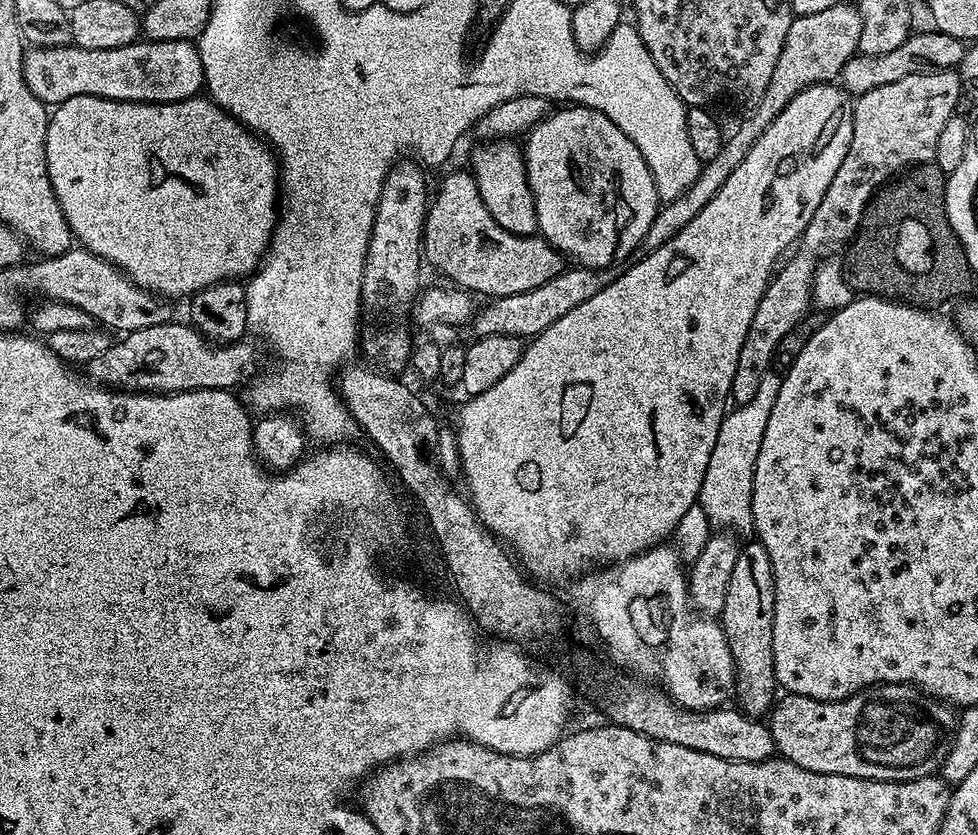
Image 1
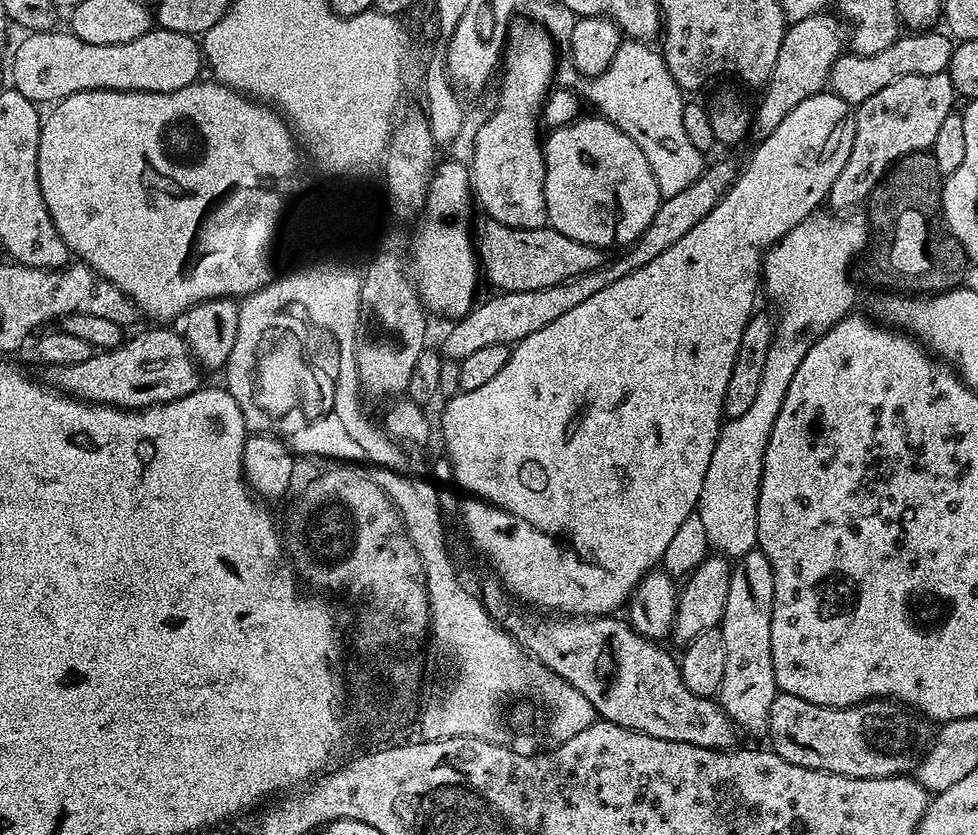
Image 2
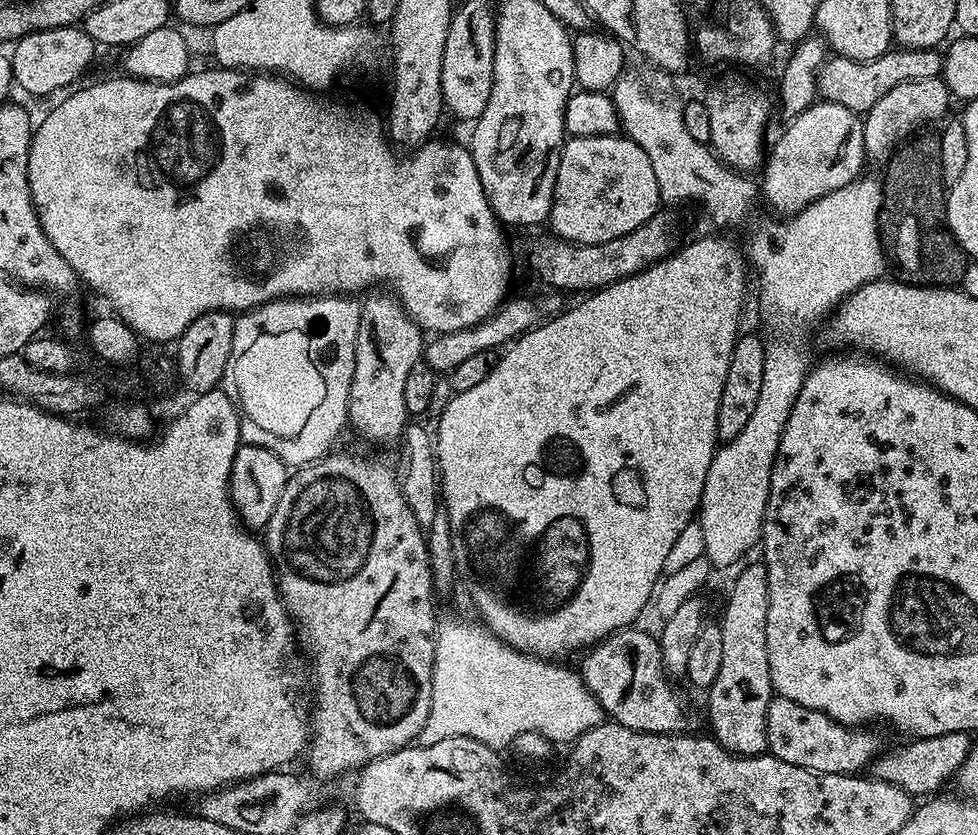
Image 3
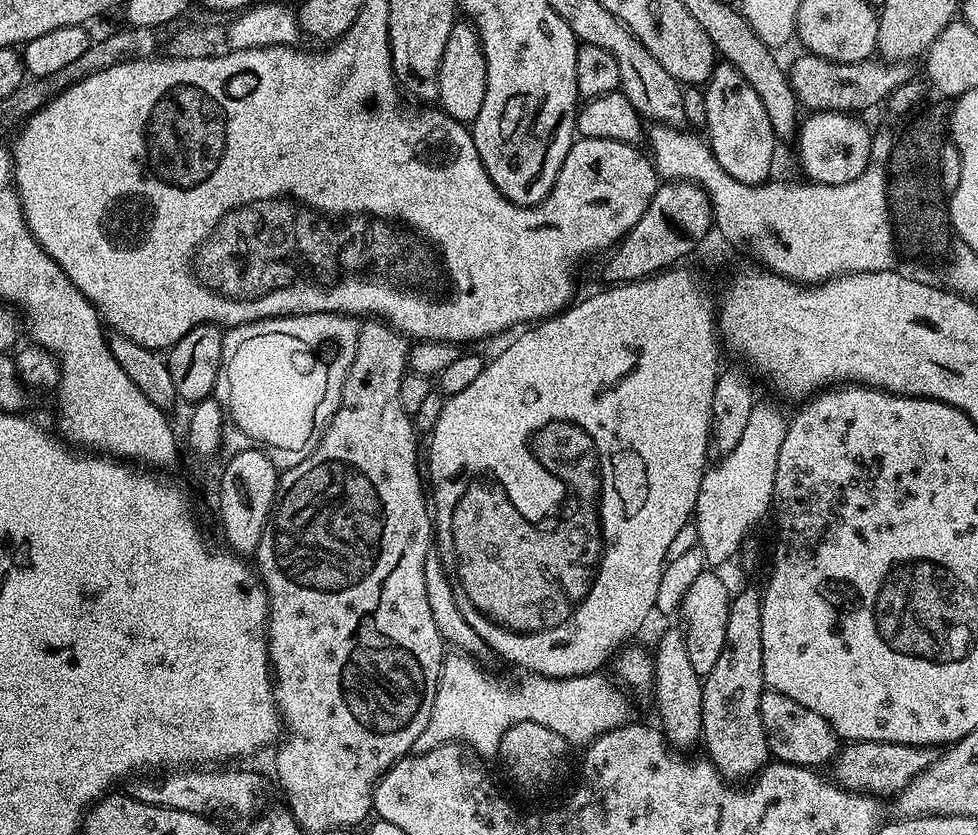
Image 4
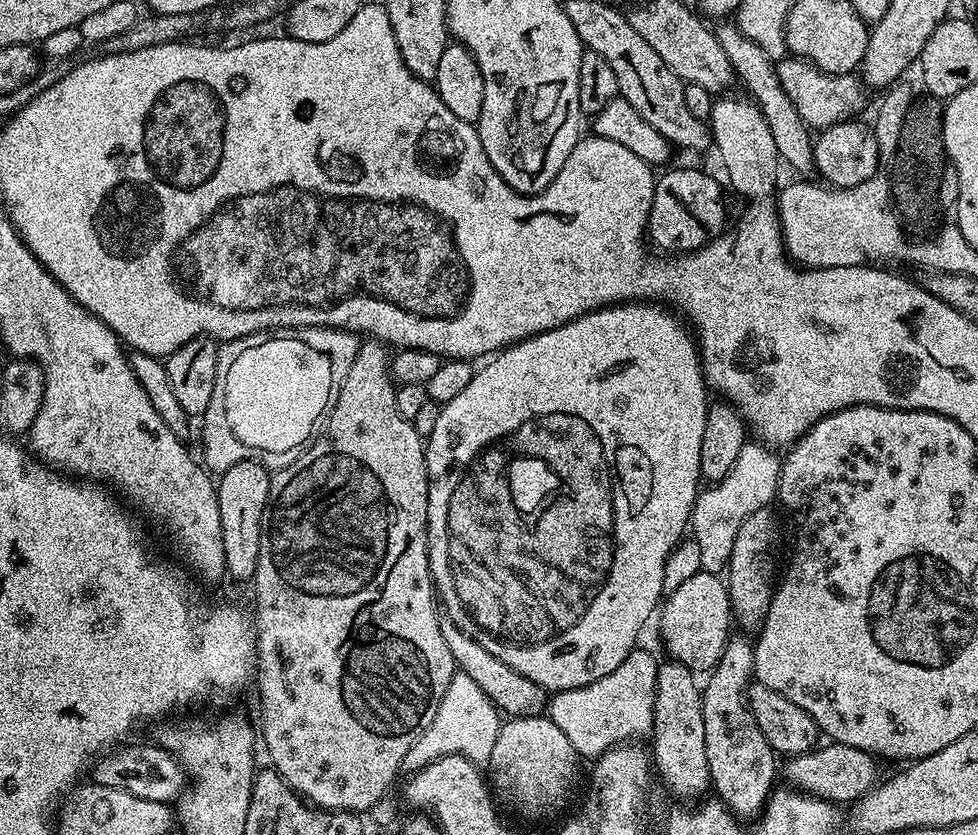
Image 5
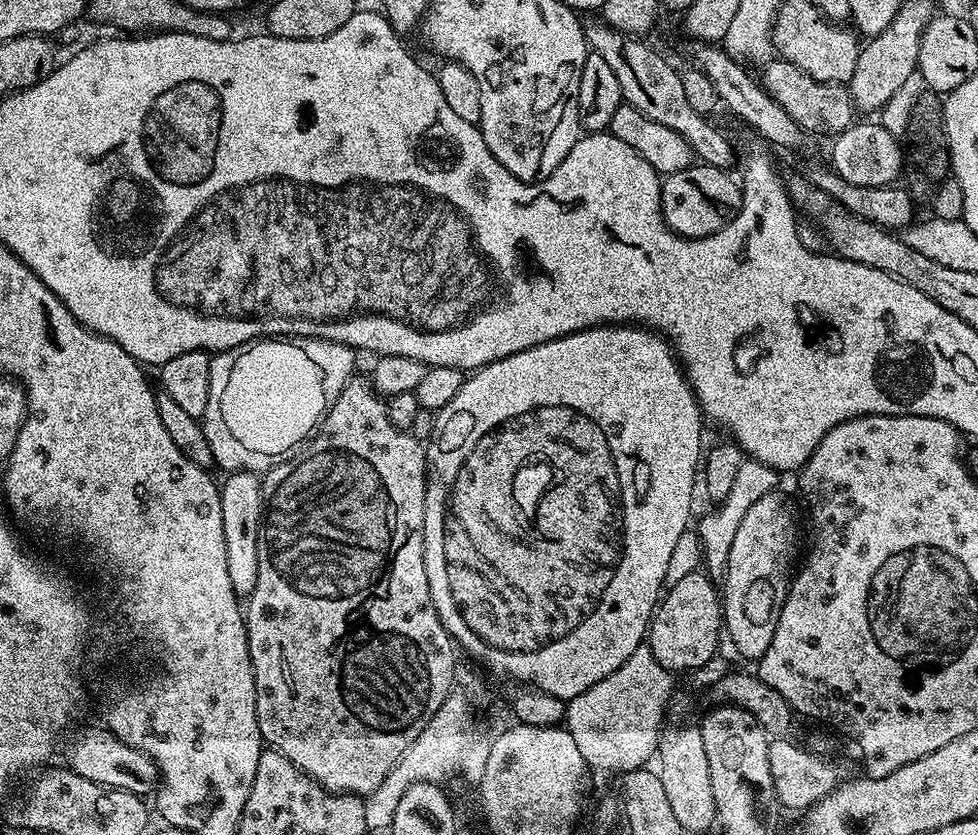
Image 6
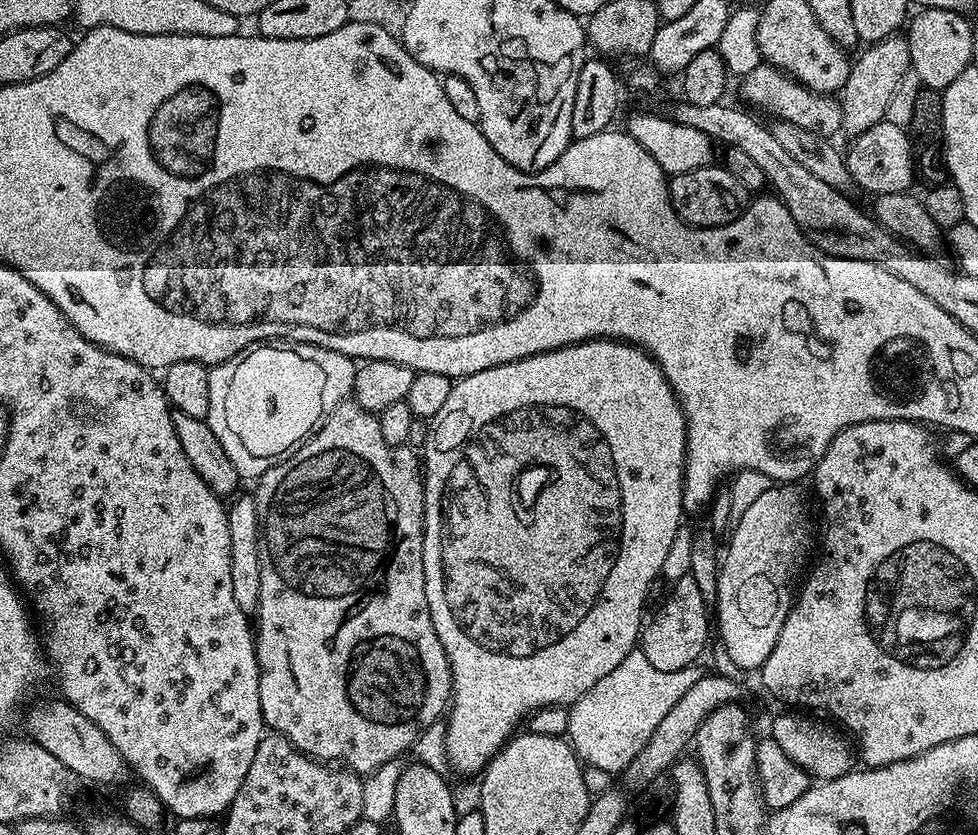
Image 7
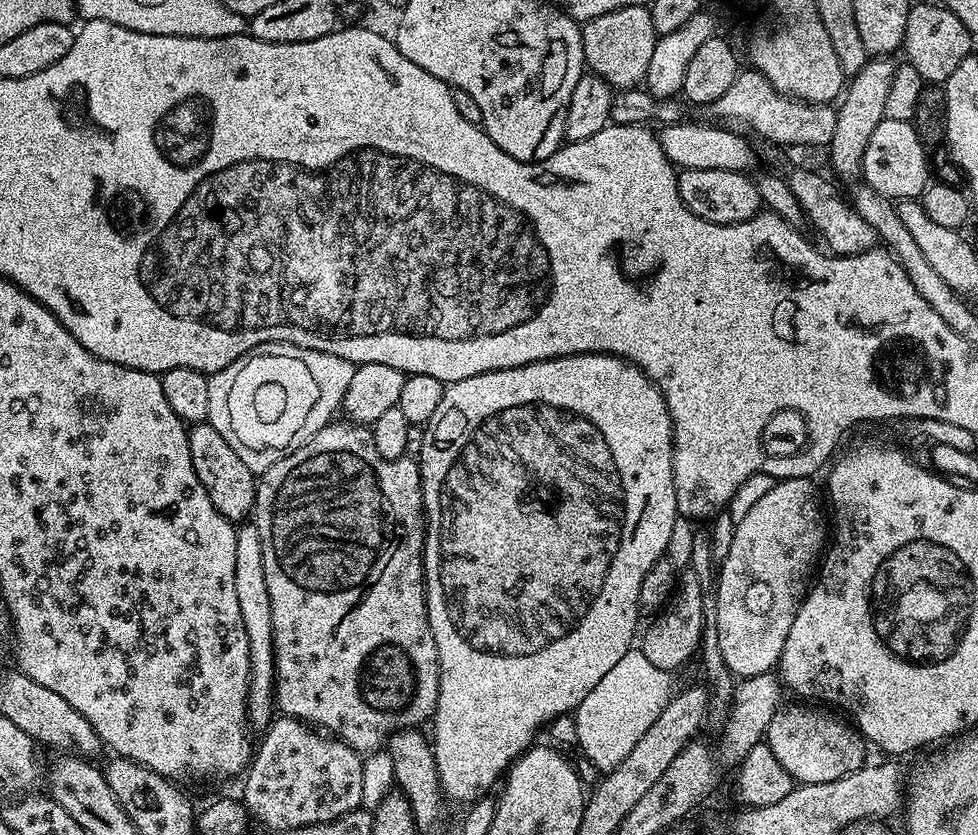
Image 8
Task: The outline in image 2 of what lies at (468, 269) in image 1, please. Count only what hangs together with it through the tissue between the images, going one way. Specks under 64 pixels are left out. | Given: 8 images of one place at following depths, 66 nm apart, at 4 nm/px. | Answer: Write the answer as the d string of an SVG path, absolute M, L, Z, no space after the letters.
M484 218L474 228L474 247L478 253L478 264L482 276L493 284L493 289L502 292L521 292L522 290L546 290L550 286L558 286L567 280L585 276L594 272L606 263L606 252L603 248L594 248L590 244L574 242L574 238L566 238L558 230L550 226L513 226L500 224L491 218Z

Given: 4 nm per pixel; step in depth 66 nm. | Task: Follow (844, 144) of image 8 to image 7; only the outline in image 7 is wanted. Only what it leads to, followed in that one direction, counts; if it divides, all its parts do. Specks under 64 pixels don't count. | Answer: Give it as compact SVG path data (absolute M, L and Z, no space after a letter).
M903 35L887 36L877 44L869 44L860 57L851 61L852 69L846 78L844 87L838 93L842 106L842 132L848 138L861 136L870 126L885 119L890 98L902 81L902 76L912 67L908 41Z

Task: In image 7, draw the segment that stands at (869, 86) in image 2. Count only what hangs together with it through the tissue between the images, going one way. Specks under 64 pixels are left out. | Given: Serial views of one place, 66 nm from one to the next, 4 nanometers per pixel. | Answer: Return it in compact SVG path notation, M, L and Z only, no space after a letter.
M761 62L754 66L754 70L750 70L750 74L746 74L739 84L741 94L749 100L747 103L753 109L761 108L756 110L765 117L785 120L794 126L802 126L802 130L810 130L814 134L829 138L835 137L835 132L839 133L842 129L842 106L835 95L810 90L805 84L798 83L793 76L787 76L772 64Z

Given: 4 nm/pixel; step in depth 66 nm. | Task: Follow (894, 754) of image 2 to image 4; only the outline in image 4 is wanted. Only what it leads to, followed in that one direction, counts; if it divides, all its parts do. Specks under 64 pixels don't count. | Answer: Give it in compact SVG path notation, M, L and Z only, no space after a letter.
M766 690L760 699L760 713L764 728L768 732L768 747L774 750L779 763L797 764L803 768L819 769L819 764L827 765L838 751L838 737L832 727L814 710L806 710L794 698Z

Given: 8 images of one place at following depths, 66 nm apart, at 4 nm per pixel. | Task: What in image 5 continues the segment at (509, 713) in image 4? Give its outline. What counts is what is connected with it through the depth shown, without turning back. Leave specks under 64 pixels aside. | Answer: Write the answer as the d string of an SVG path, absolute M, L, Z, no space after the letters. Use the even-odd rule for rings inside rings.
M637 646L626 662L618 670L610 670L606 678L598 678L590 686L555 693L547 701L546 715L570 738L570 746L582 758L595 758L618 744L639 741L639 736L647 737L653 731L657 667L658 660L643 646ZM457 670L446 686L446 694L442 694L442 702L438 702L438 714L434 714L434 722L418 734L414 746L406 750L403 771L411 774L424 768L440 756L465 756L471 764L487 765L490 754L494 750L494 742L498 738L498 730L502 723L501 713L478 690L478 686L466 674Z

